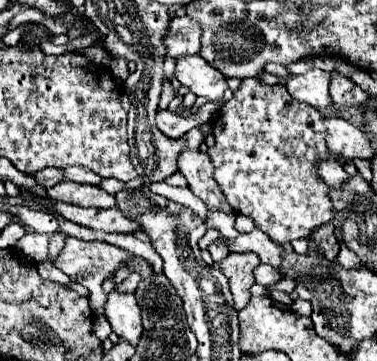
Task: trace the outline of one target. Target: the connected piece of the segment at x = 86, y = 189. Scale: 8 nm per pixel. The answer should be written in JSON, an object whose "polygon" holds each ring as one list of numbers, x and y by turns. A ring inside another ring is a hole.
{"polygon":[[63,182,47,190,49,198,63,200,67,204,75,206,93,206,93,208,113,208,115,196,105,192,99,186,89,184,77,184,77,182]]}

